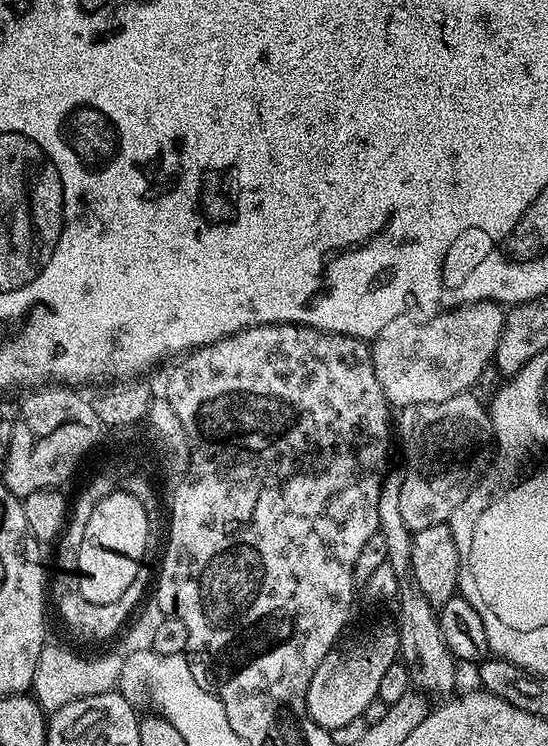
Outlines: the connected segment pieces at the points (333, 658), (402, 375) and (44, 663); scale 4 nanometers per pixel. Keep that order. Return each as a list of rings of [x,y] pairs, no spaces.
[[[395,623],[376,624],[369,632],[354,637],[349,644],[343,644],[322,658],[306,690],[310,718],[314,718],[318,726],[329,730],[350,727],[372,703],[377,703],[378,682],[382,682],[382,674],[386,674],[386,670],[397,663],[400,655],[400,634]]]
[[[479,300],[477,304],[461,304],[457,307],[450,308],[447,310],[437,311],[437,316],[432,316],[429,318],[425,324],[420,324],[417,328],[412,328],[409,332],[404,332],[401,336],[392,336],[389,340],[384,340],[385,338],[380,338],[371,345],[372,350],[372,365],[376,371],[376,377],[378,382],[382,386],[384,391],[384,396],[388,400],[389,405],[393,409],[399,410],[402,408],[409,408],[415,404],[433,404],[434,402],[446,402],[446,398],[454,398],[458,394],[467,392],[469,390],[475,389],[476,383],[480,380],[480,375],[483,374],[487,368],[493,363],[494,357],[496,355],[496,347],[500,341],[500,335],[504,329],[504,318],[506,315],[505,309],[501,305],[491,301],[491,300]]]
[[[48,642],[38,658],[31,691],[37,702],[44,707],[45,713],[51,714],[75,699],[113,691],[120,683],[124,661],[123,655],[115,656],[112,652],[105,656],[79,656],[68,648],[59,648],[58,645]]]

